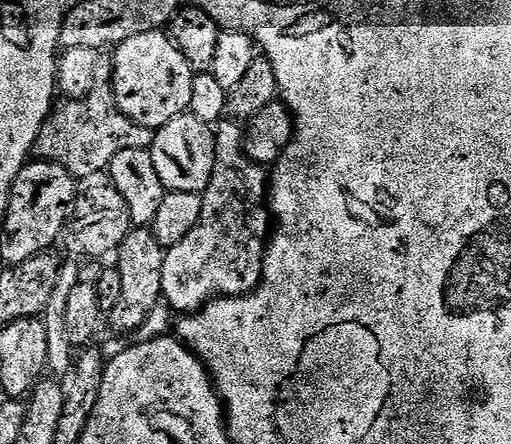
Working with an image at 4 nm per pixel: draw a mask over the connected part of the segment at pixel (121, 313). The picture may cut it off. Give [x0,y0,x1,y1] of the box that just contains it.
[110,227,165,333]

